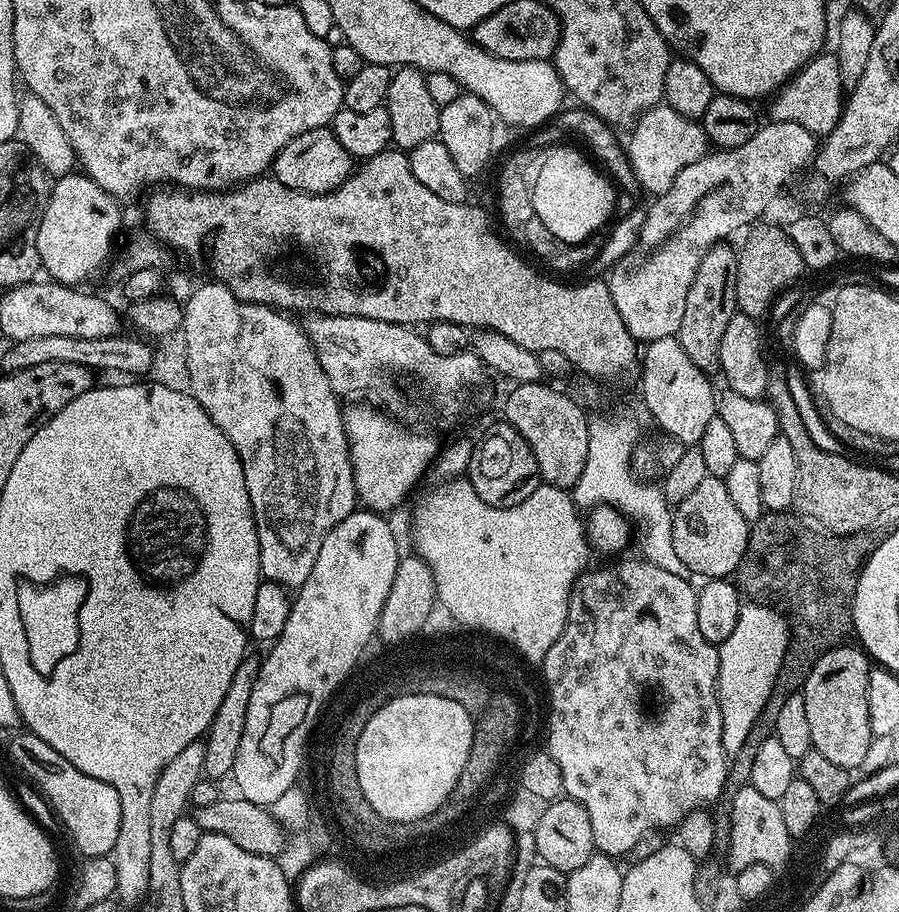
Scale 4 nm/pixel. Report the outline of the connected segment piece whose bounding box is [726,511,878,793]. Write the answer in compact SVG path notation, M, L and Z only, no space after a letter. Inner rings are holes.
M765 511L763 516L751 521L746 554L735 570L734 583L749 601L769 605L783 613L790 629L790 639L772 696L754 719L745 745L728 765L726 788L729 793L749 787L750 766L754 766L758 746L775 733L778 713L782 711L786 698L803 689L810 670L814 670L814 662L831 648L841 647L847 641L844 639L853 635L852 599L856 597L864 563L877 543L877 537L870 532L853 536L825 534L791 511Z

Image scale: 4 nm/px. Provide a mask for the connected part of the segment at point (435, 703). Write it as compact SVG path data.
M405 694L400 700L390 702L374 718L370 718L368 732L363 732L360 740L360 780L364 792L368 792L368 800L376 804L376 809L384 812L384 816L392 816L395 820L412 820L412 816L424 816L424 812L432 812L440 800L444 800L444 792L452 788L452 780L456 780L456 772L460 772L460 764L464 764L464 752L468 752L468 716L456 708L455 702L439 700L434 695Z

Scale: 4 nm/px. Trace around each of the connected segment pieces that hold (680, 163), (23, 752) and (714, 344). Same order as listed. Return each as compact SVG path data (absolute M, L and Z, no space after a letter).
M659 103L648 112L643 112L631 129L632 137L626 140L628 160L632 164L634 174L638 178L641 189L652 192L653 197L661 196L670 186L674 186L674 178L692 162L708 155L710 141L703 127L697 121L688 120L678 114L669 104Z
M20 730L8 744L12 760L40 787L42 795L48 799L50 807L56 811L58 819L64 823L66 831L72 835L76 848L85 857L106 856L115 849L120 833L120 799L118 790L74 766L54 746L42 742L27 730Z
M718 242L710 250L706 250L706 254L702 258L702 262L698 262L698 270L694 274L694 282L690 282L690 294L686 294L686 311L682 314L682 326L678 333L678 347L686 350L686 354L690 357L690 362L694 362L694 366L698 366L698 370L709 374L720 372L720 351L722 350L722 333L726 330L730 318L737 312L736 306L736 279L738 278L738 252L735 247L731 248L731 243Z

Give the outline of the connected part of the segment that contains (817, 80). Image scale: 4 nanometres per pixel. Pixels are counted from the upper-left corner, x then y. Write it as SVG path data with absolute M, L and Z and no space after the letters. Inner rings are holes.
M818 54L771 97L770 116L774 120L798 122L798 126L806 126L806 130L810 130L818 138L823 138L831 134L844 113L845 99L846 89L842 86L842 78L838 74L838 62L835 58L828 57L827 60L824 54Z

